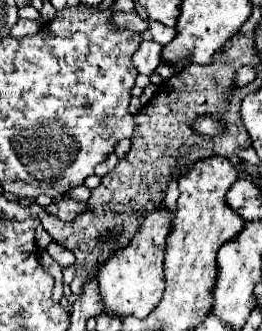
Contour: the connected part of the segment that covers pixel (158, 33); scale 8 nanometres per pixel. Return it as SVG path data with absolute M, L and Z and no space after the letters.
M149 21L149 31L153 35L153 41L157 41L161 45L167 45L177 35L177 29L169 29L167 25L161 25L159 21Z

